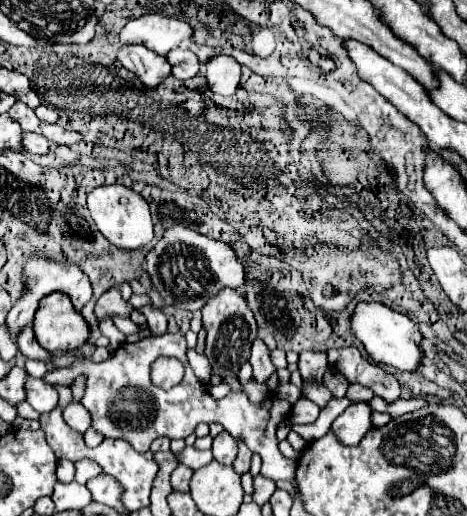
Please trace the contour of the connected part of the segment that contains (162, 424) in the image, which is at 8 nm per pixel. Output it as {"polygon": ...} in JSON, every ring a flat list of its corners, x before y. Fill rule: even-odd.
{"polygon":[[182,333,176,335,158,335,148,337,138,343,124,343,118,347,110,359,102,363,94,363,92,359,74,361,70,367,56,369,52,373,46,373,42,379,52,385,66,385,72,387,76,377,86,377,86,389,80,399,80,403,86,407,86,411,92,415,92,427,104,437,124,439,128,441,138,453,144,453,150,449,150,443,156,437,168,437,168,439,186,439,194,433,198,423,220,423,224,429,234,437,248,445,252,453,258,453,262,457,262,475,280,481,280,479,294,479,296,473,296,459,288,459,278,449,276,439,276,427,290,415,292,403,280,399,276,393,268,393,266,399,258,405,248,401,248,395,244,391,240,393,228,393,222,399,214,399,206,385,200,383,200,379,194,375,188,359,186,359,186,339],[158,357,176,357,182,361,186,373,184,379,174,385,170,391,162,391,150,381,150,365]]}

